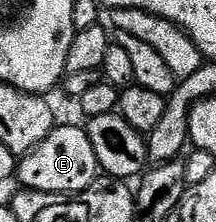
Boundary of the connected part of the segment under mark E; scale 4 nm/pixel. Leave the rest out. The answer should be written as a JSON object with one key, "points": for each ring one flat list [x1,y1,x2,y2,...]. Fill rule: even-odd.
{"points":[[58,125,55,126,52,133,48,133,48,137,44,137,44,141,40,141,40,145,36,145,36,149,32,149,27,155,19,158,16,179,19,184,22,182,21,186,28,191,39,191,41,195,68,195,73,197,92,186,99,177,100,168,96,149,92,149,92,141,88,137,85,126,62,127,62,125]]}

